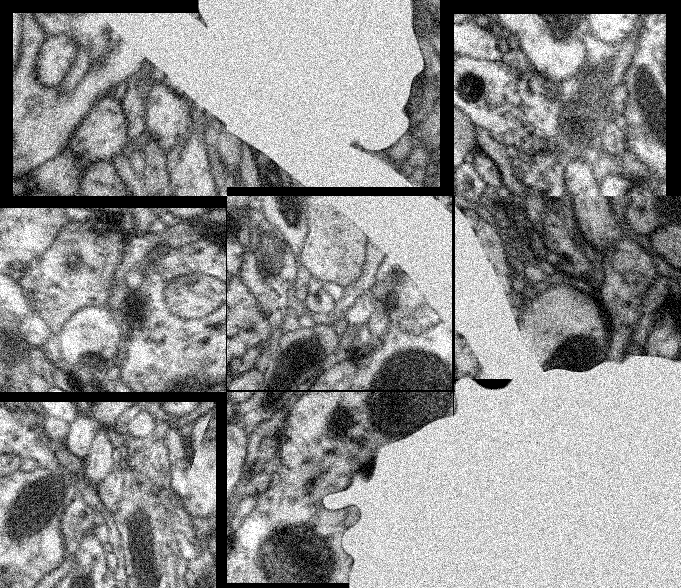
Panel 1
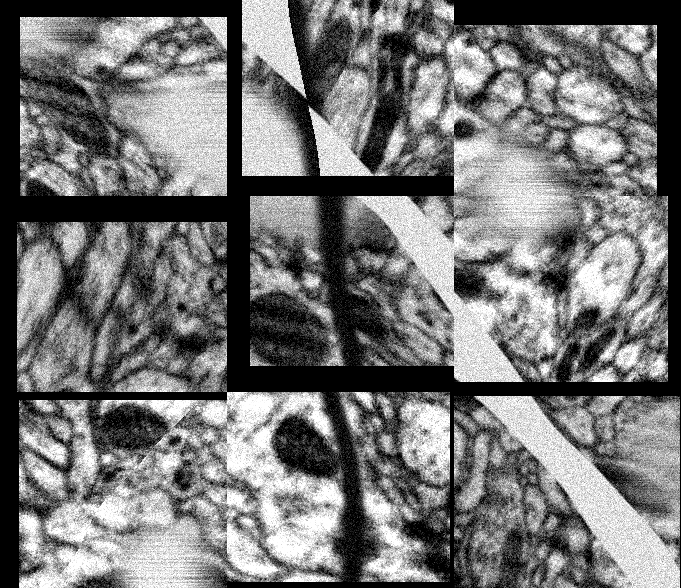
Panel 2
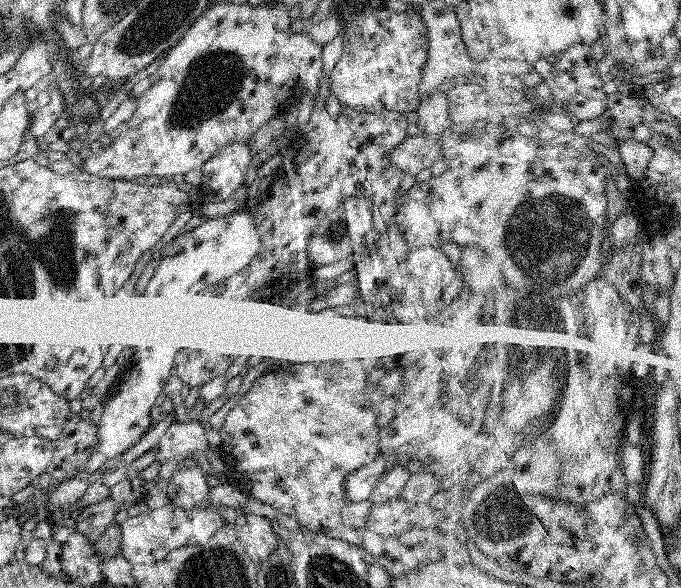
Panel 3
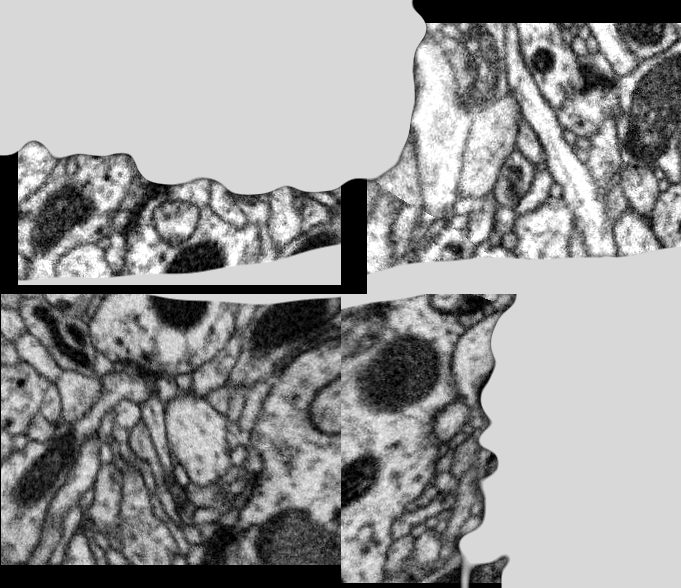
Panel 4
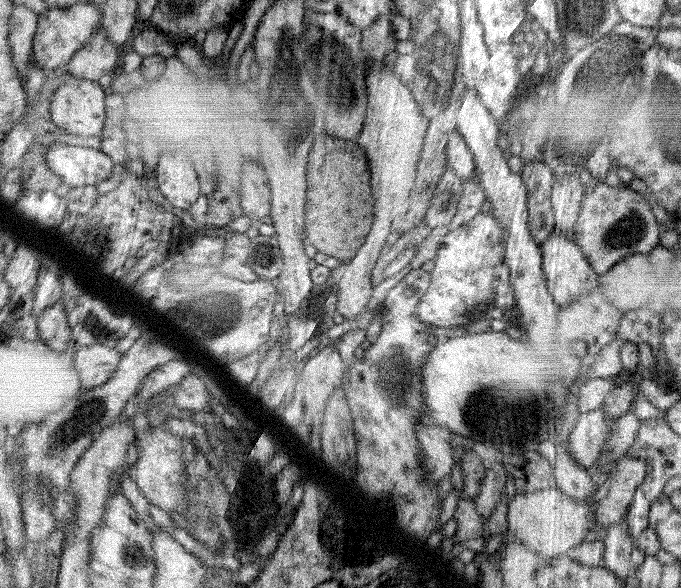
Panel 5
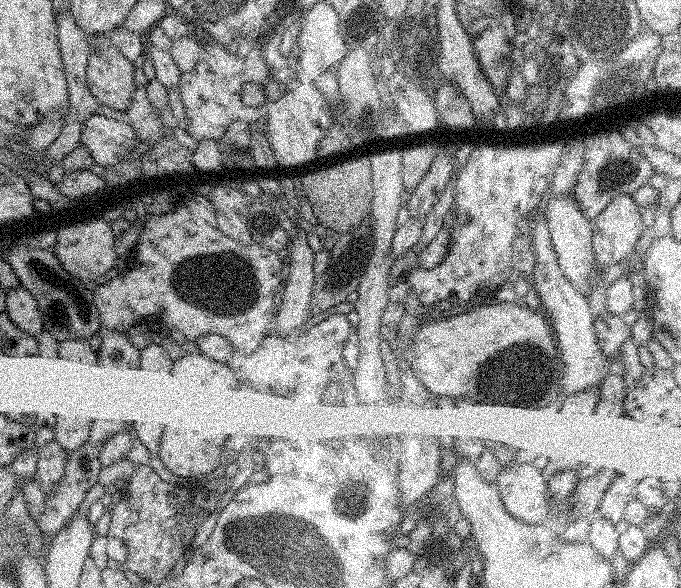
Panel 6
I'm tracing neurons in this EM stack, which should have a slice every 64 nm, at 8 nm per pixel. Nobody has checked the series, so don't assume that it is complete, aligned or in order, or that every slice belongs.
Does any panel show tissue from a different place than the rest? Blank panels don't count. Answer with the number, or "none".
3

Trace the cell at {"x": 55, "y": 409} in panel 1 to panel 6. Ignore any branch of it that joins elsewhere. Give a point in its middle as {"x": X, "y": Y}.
{"x": 22, "y": 308}

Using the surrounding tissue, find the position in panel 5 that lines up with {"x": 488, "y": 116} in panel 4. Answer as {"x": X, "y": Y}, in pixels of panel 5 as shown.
{"x": 441, "y": 121}

